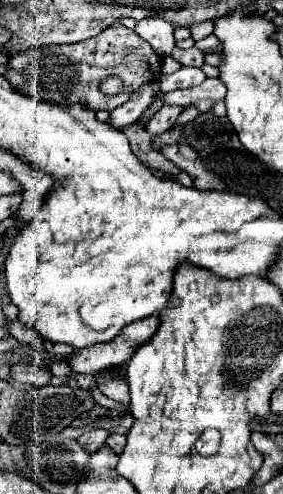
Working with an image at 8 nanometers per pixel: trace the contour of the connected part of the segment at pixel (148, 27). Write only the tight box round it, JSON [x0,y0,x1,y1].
[135,17,175,57]

